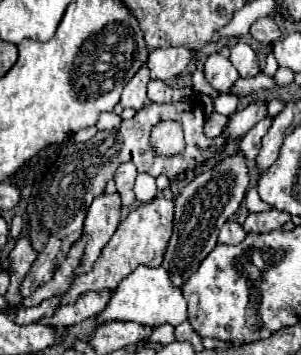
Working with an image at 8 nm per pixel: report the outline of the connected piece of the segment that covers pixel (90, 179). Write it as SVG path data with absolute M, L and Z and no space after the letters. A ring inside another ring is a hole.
M179 100L169 104L149 102L131 120L123 120L117 134L115 130L103 130L97 132L89 142L71 144L65 150L61 150L51 170L45 174L41 184L33 188L27 200L29 238L33 248L39 252L39 258L33 262L29 274L25 276L21 284L21 294L29 296L37 286L41 286L53 276L55 268L61 264L61 260L65 260L71 244L83 234L83 222L89 204L93 202L95 196L105 192L105 184L113 178L119 164L133 160L139 172L147 172L151 176L165 174L171 182L183 182L189 176L193 176L195 170L201 168L203 164L217 160L225 150L225 138L205 136L203 126L205 126L205 112L197 102L193 104L189 100ZM163 120L175 120L185 128L187 146L177 156L159 156L149 142L151 128ZM173 176L177 176L177 180L173 180Z

